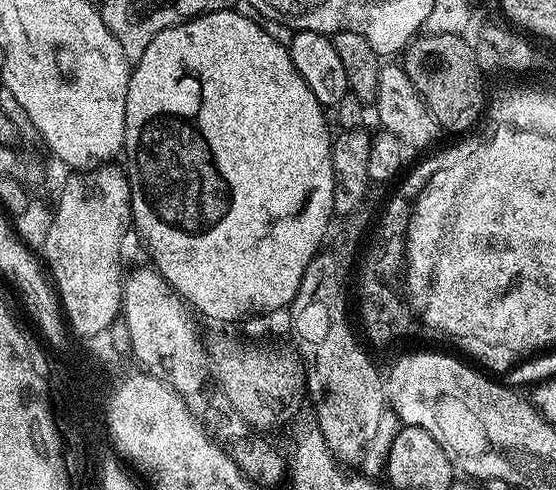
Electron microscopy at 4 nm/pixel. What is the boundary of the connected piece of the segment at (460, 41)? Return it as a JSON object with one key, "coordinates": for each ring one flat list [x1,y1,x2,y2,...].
{"coordinates":[[429,33,412,37,402,51,401,65,404,72,409,76,413,88,419,93,423,105,427,106,431,115,438,120,444,131,463,130,462,132,467,132,472,129,470,126,475,121,477,121,476,123,480,121,485,110,485,99,483,100,483,81,485,81,485,78,475,63,474,52,466,37,458,34]]}

